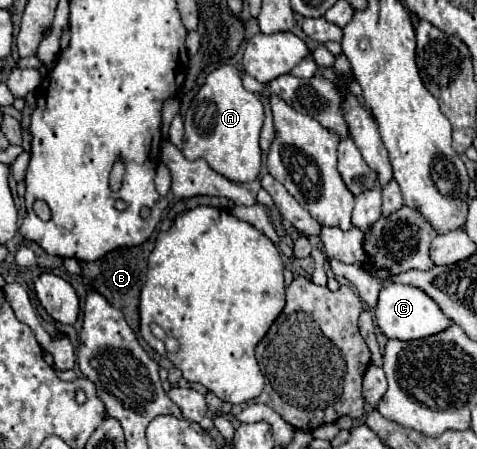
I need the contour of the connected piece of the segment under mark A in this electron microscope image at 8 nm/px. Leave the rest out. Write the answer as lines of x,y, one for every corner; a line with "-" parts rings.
222,64
206,76
184,114
182,154
188,160
204,158
212,170
232,182
252,182
260,174
262,150
258,146
258,138
262,122
264,106
260,96
242,86
236,66

